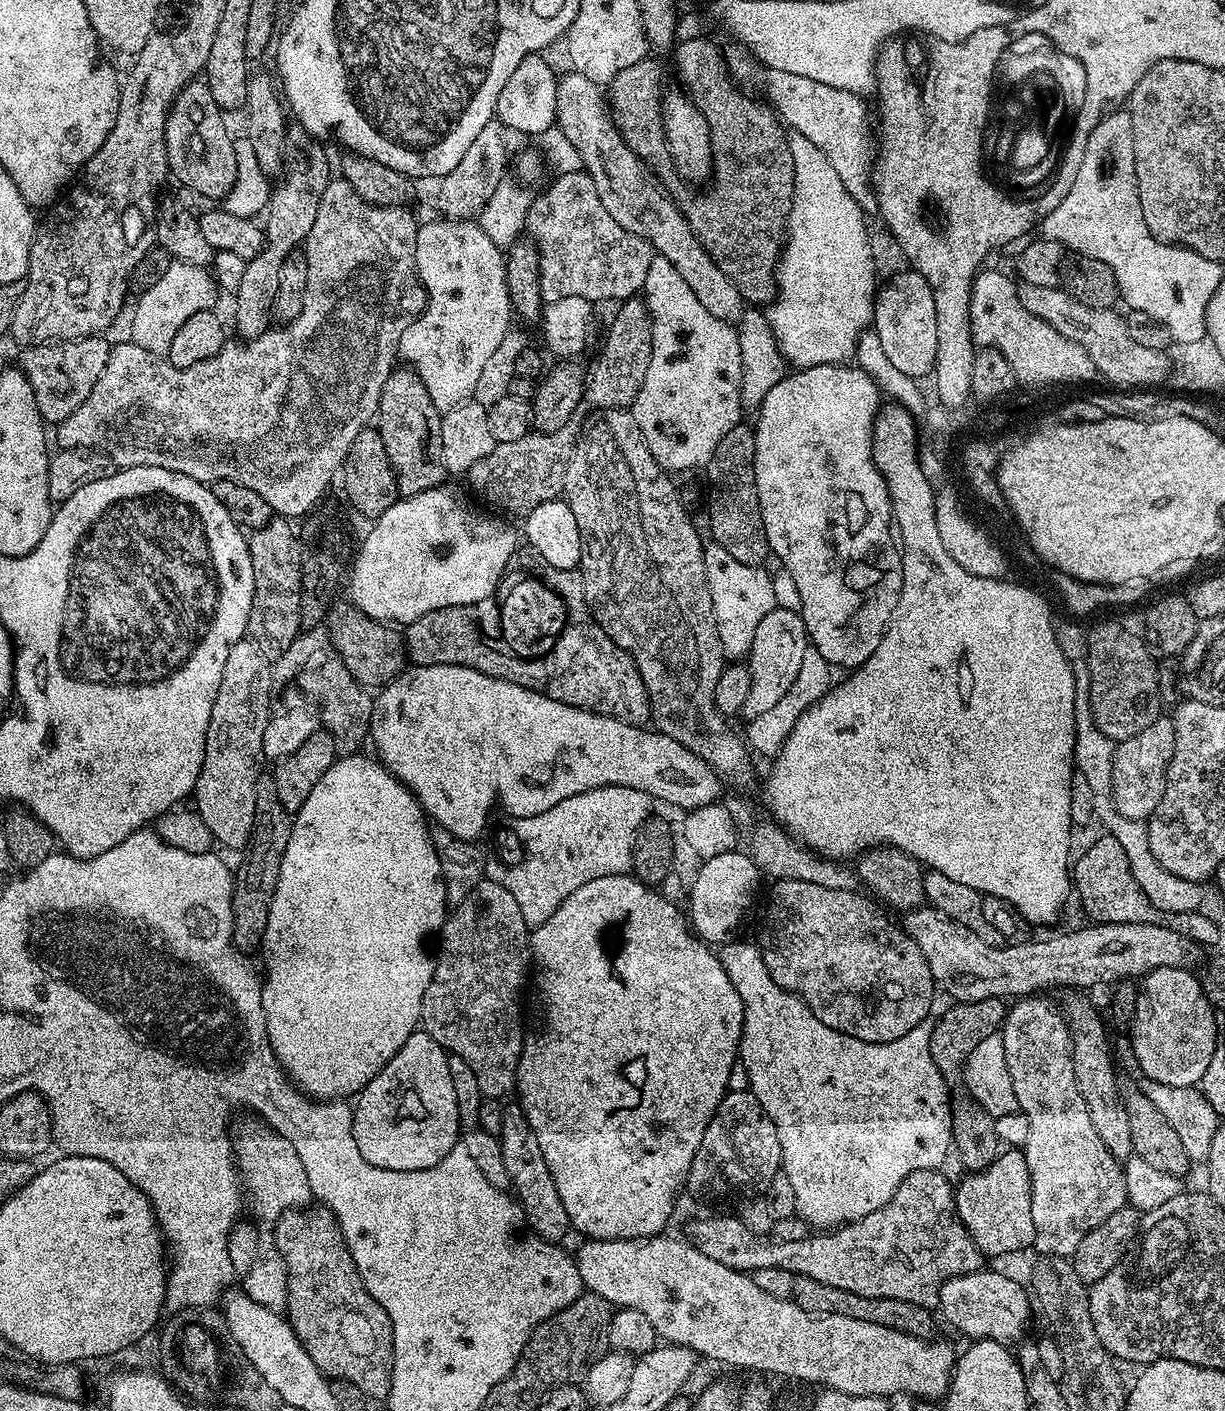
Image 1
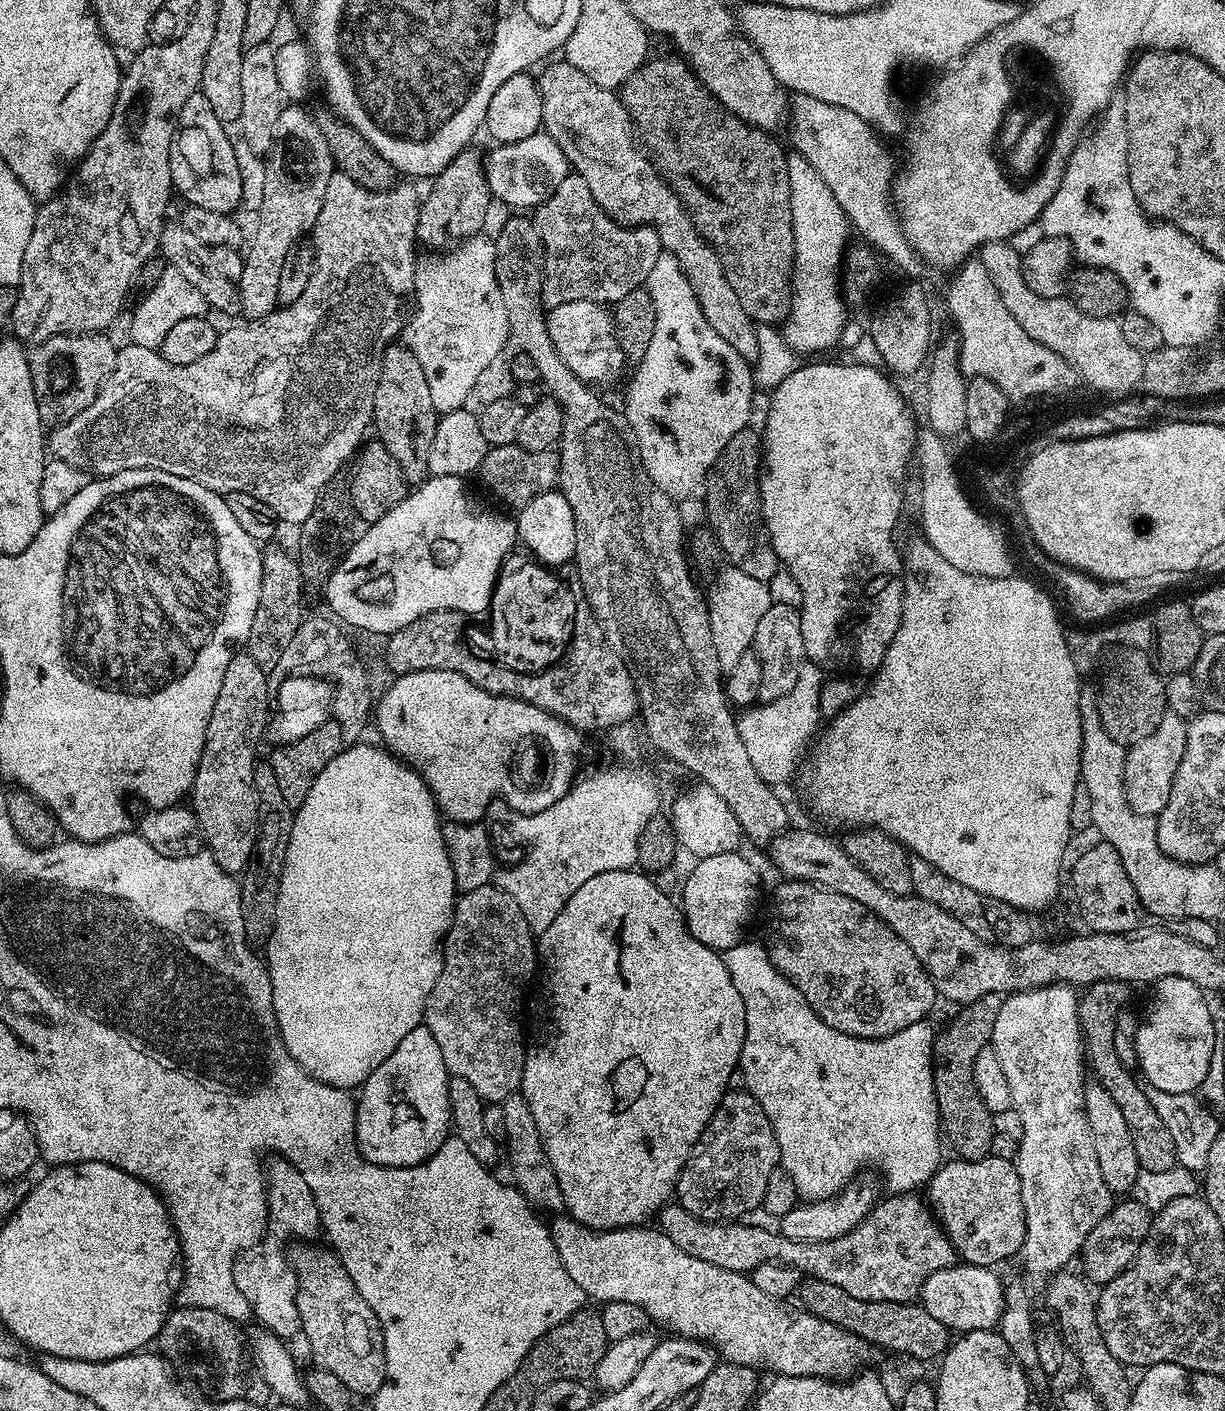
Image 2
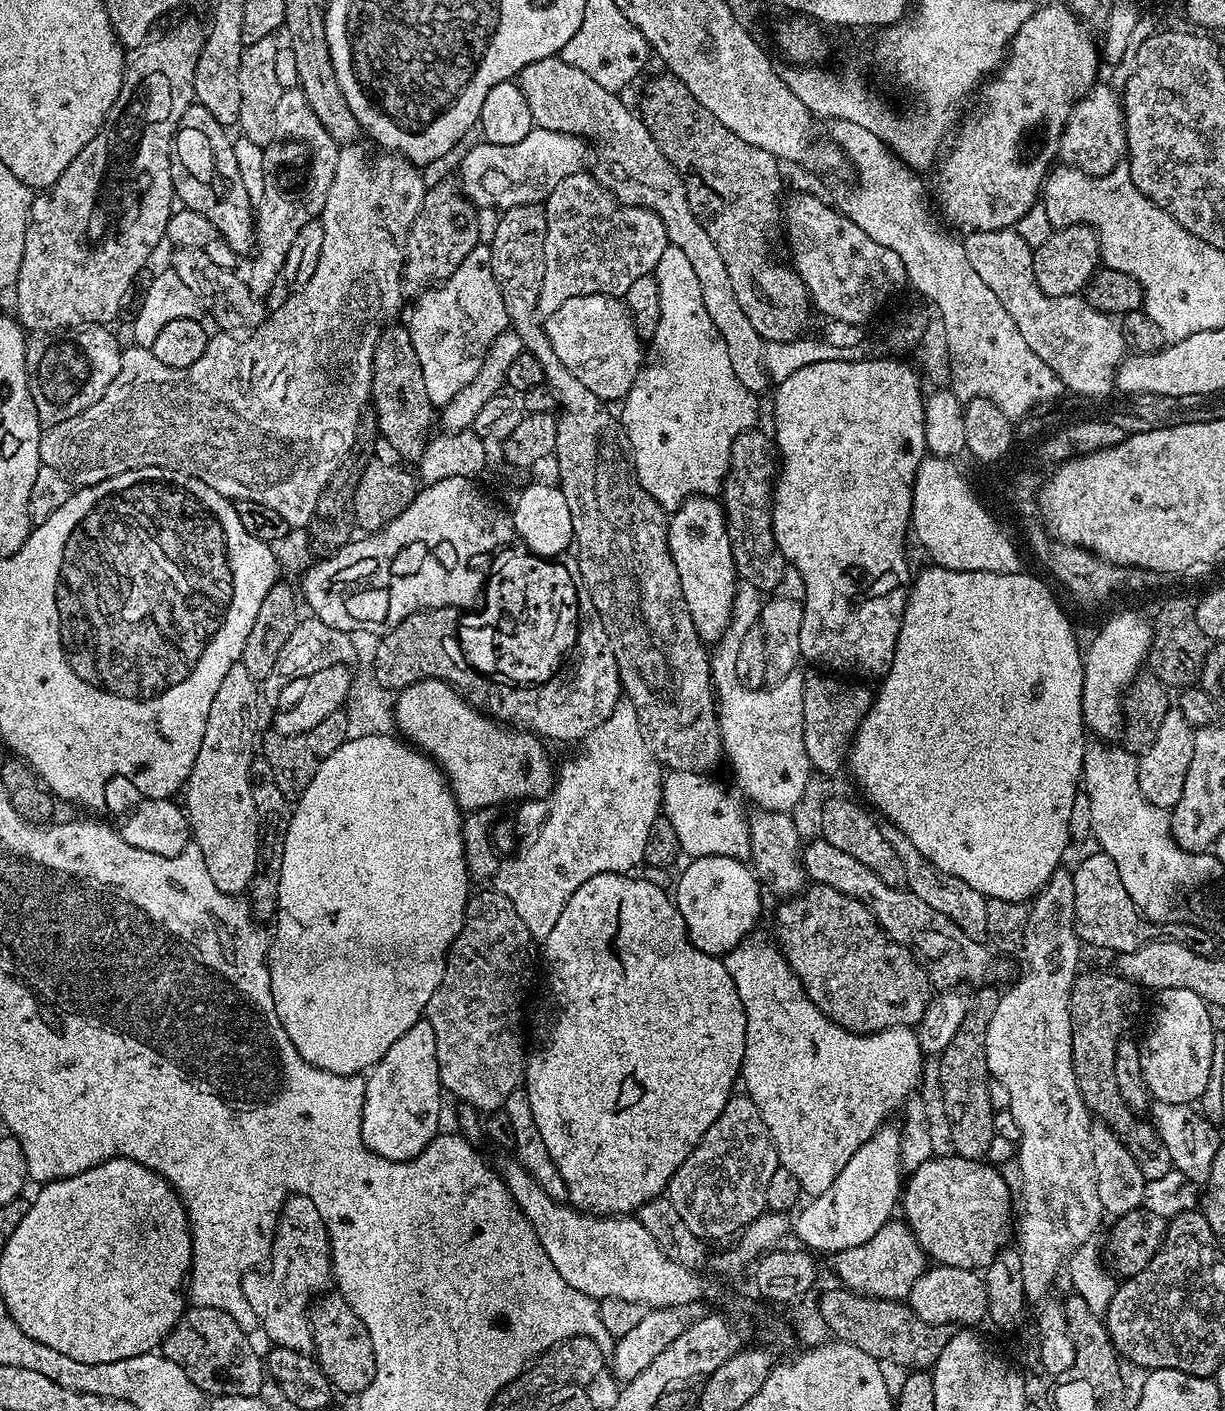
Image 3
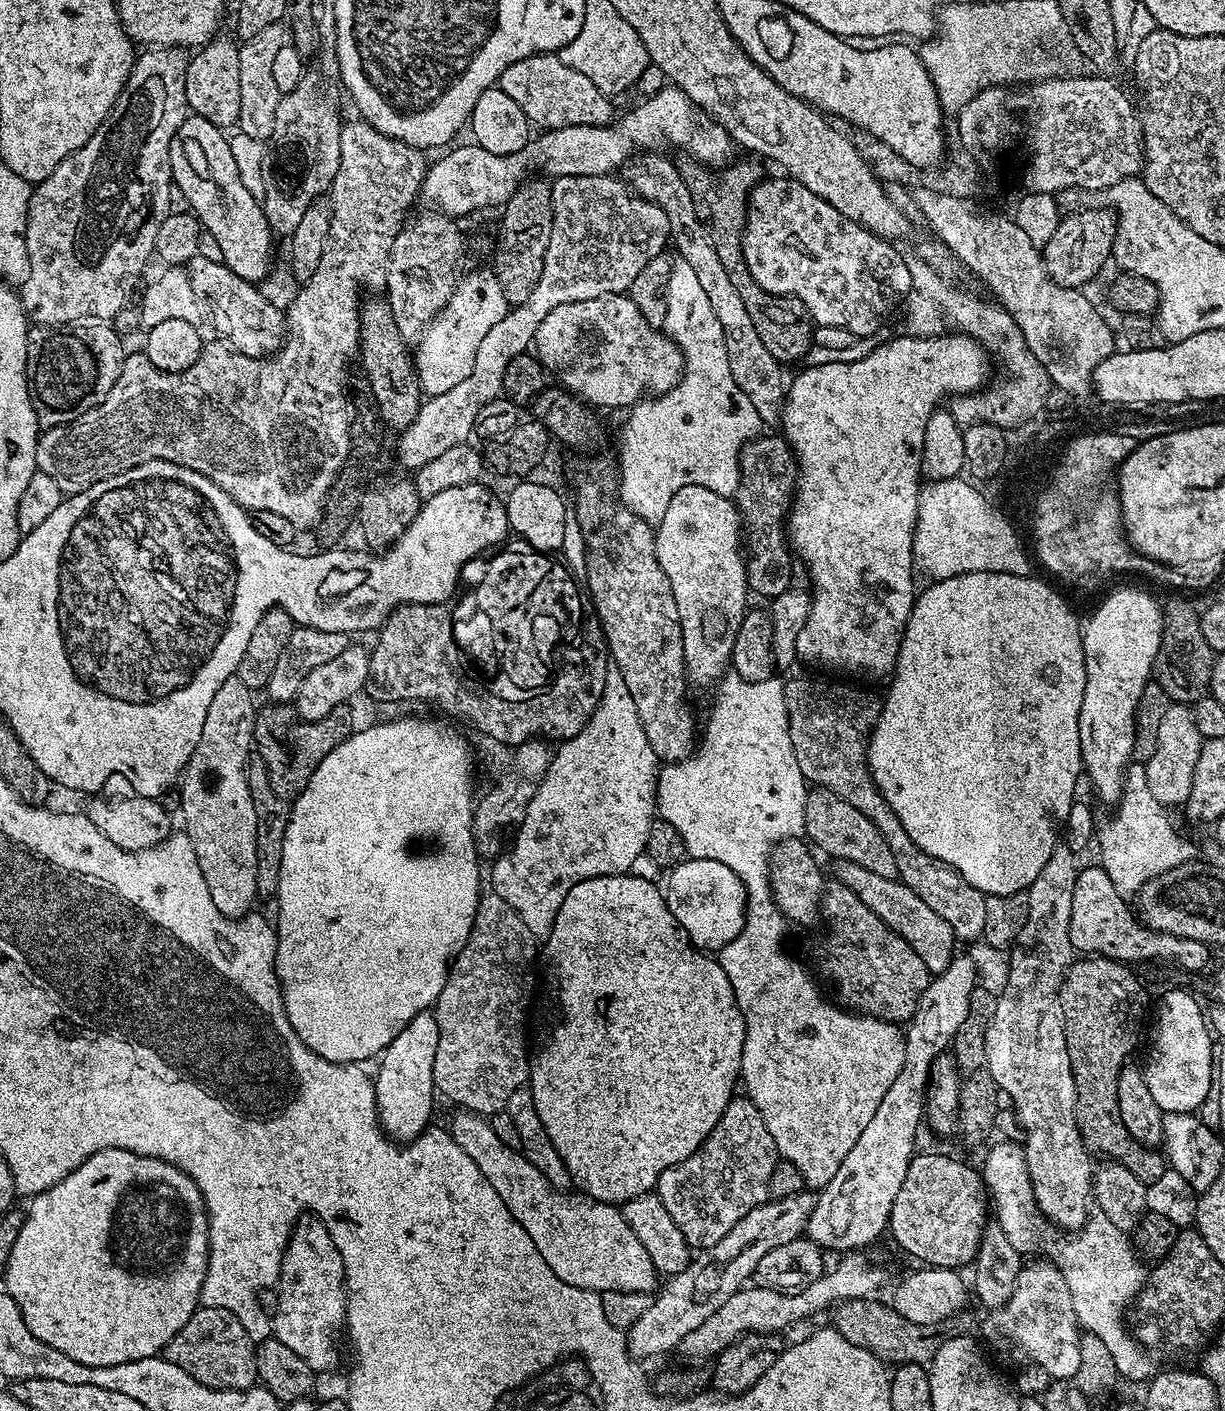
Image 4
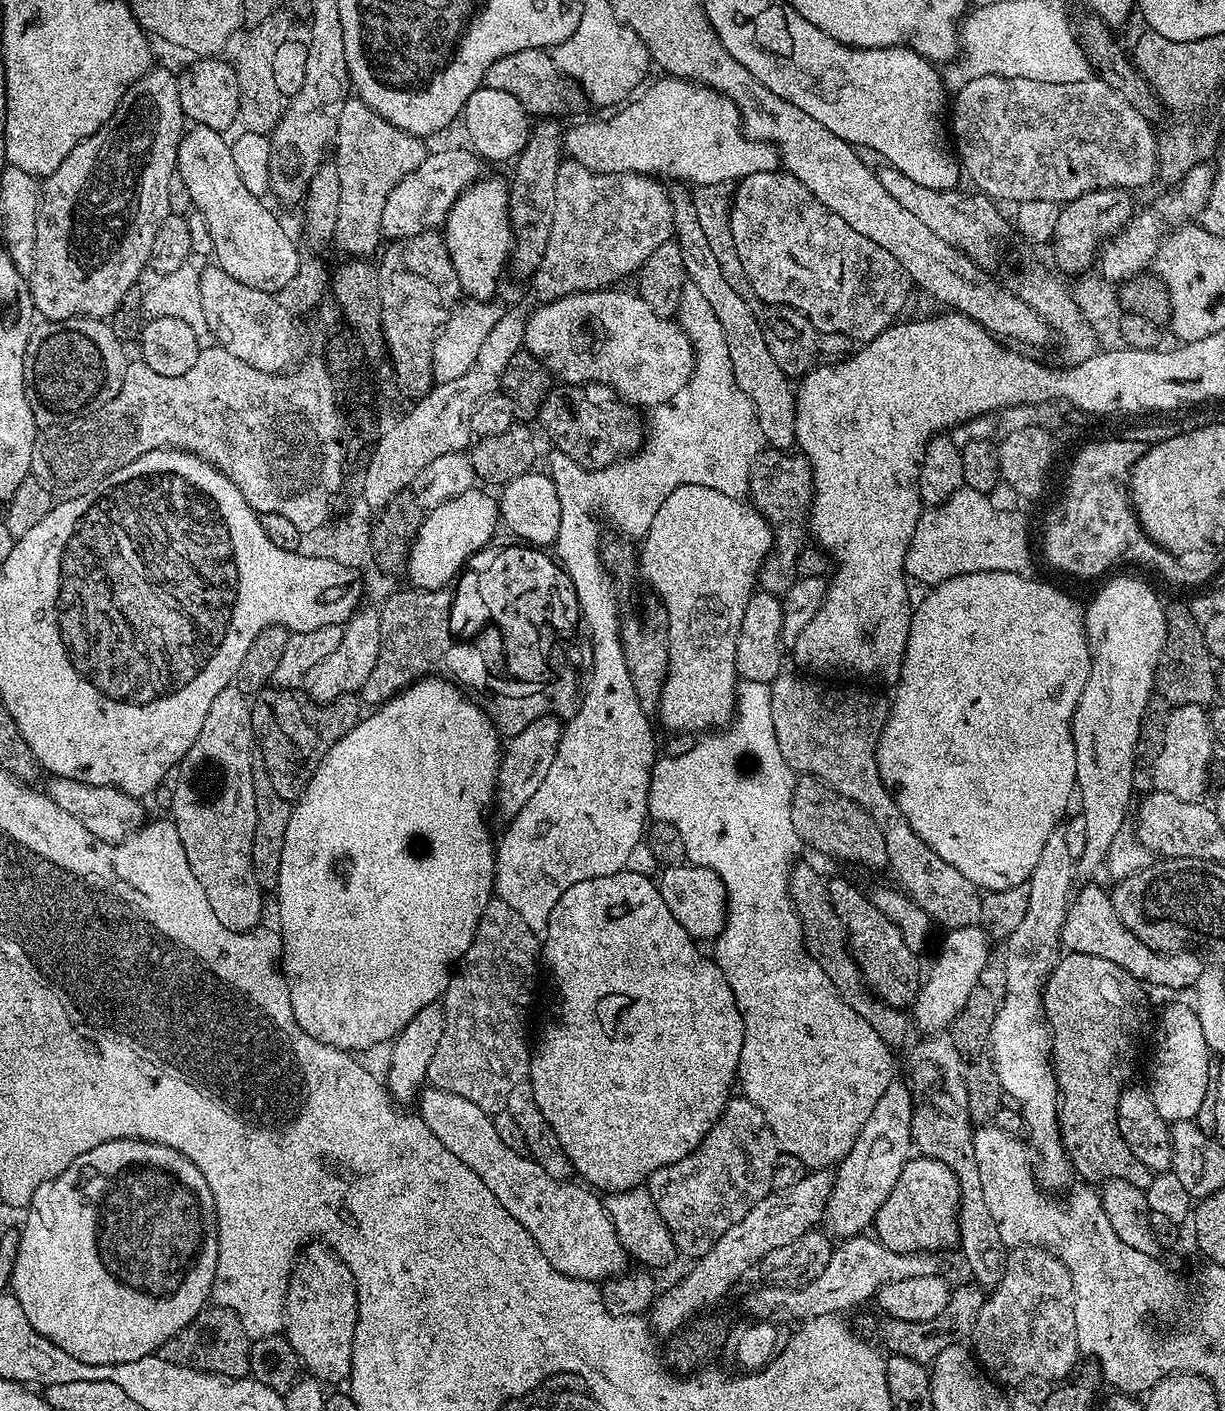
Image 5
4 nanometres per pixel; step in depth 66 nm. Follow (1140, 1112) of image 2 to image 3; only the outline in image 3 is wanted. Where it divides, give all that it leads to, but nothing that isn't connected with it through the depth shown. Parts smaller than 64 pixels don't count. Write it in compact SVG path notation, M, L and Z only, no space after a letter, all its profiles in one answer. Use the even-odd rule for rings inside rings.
M1081 971L1070 994L1072 1061L1078 1090L1089 1113L1118 1134L1118 1138L1130 1150L1134 1162L1138 1162L1145 1181L1150 1181L1173 1171L1174 1157L1170 1150L1166 1150L1155 1127L1126 1106L1114 1082L1114 1054L1118 1050L1121 1036L1129 1031L1128 1027L1135 1022L1140 1012L1140 995L1142 992L1137 985L1115 971Z

